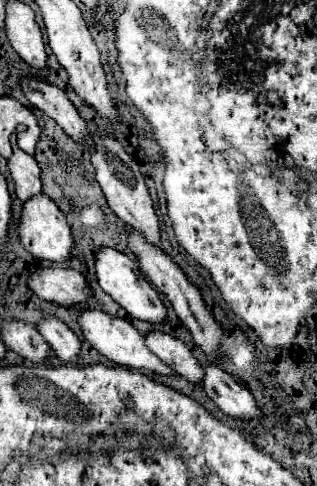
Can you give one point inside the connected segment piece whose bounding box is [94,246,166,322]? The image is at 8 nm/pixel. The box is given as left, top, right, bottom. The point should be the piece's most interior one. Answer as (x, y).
(119, 277)

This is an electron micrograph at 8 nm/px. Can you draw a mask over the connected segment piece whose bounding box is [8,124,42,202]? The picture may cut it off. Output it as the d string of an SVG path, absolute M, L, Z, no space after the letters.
M18 125L10 137L12 144L12 156L8 158L8 170L12 174L12 180L16 184L16 196L26 202L34 194L42 192L42 182L40 182L40 168L34 160L34 156L26 154L17 145L18 133L26 130L26 126Z

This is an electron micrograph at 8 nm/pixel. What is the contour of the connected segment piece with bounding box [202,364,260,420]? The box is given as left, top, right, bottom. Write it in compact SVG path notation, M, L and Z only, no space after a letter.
M216 364L204 366L204 390L216 402L216 406L234 418L260 420L260 410L248 388L238 384L238 380Z

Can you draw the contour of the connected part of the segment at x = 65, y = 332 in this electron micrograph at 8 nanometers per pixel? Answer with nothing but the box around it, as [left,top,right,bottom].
[36,318,80,362]

